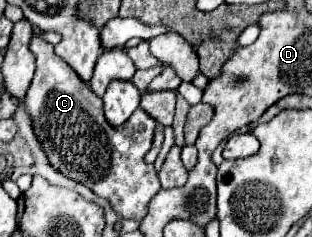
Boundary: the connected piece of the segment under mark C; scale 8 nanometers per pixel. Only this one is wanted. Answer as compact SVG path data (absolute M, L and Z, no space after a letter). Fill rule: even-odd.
M32 36L30 50L36 58L36 74L24 104L36 124L36 134L50 164L72 180L84 182L94 194L110 200L114 212L122 218L142 220L152 196L162 188L154 164L144 162L152 146L156 122L138 108L128 122L112 128L102 114L102 100L54 54L52 44L40 36ZM82 158L86 162L82 162Z

